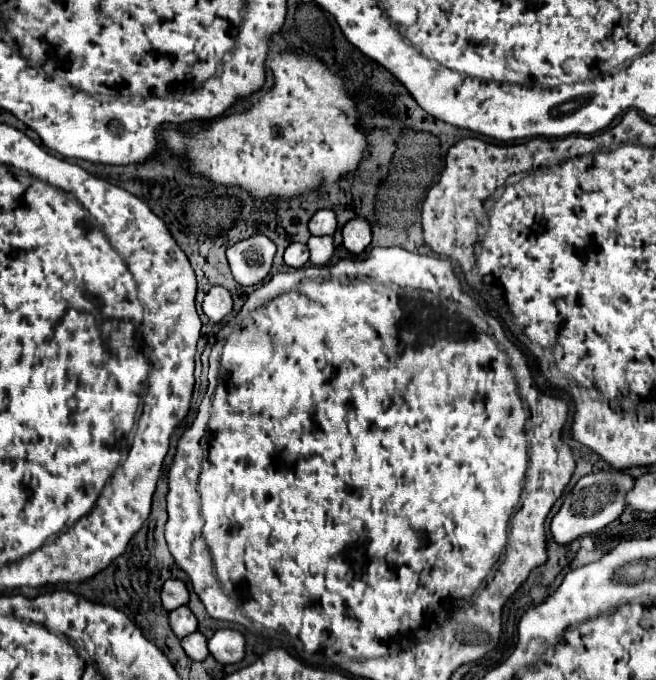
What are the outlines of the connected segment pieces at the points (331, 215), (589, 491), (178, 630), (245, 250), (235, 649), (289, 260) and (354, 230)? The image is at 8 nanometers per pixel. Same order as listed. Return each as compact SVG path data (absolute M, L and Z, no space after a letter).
M319 210L309 222L309 232L313 236L331 236L335 228L337 228L337 218L333 210Z
M613 470L613 472L595 472L589 476L583 476L575 488L565 496L561 510L555 514L553 522L551 522L551 532L557 544L569 544L571 540L583 536L583 534L593 534L599 532L601 528L605 528L607 524L615 522L623 510L627 508L625 502L625 494L633 488L635 478L621 472L621 470Z
M187 606L169 612L169 624L177 638L185 638L197 630L197 618L193 616L193 612Z
M263 234L249 236L227 250L227 260L233 272L233 278L241 286L259 284L271 270L273 256L277 246Z
M217 630L209 640L209 652L221 664L241 662L245 656L245 638L237 630Z
M293 242L287 246L285 250L285 264L293 266L293 268L301 268L309 262L309 248L307 244L301 242Z
M355 216L343 226L343 246L351 254L361 254L371 242L371 224L369 220Z

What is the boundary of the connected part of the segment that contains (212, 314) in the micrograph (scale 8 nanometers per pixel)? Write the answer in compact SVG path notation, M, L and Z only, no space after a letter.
M213 286L213 288L207 292L205 300L203 300L203 312L205 312L205 316L207 316L213 324L217 324L217 322L223 320L231 310L233 310L233 300L231 300L229 290L223 288L223 286Z

